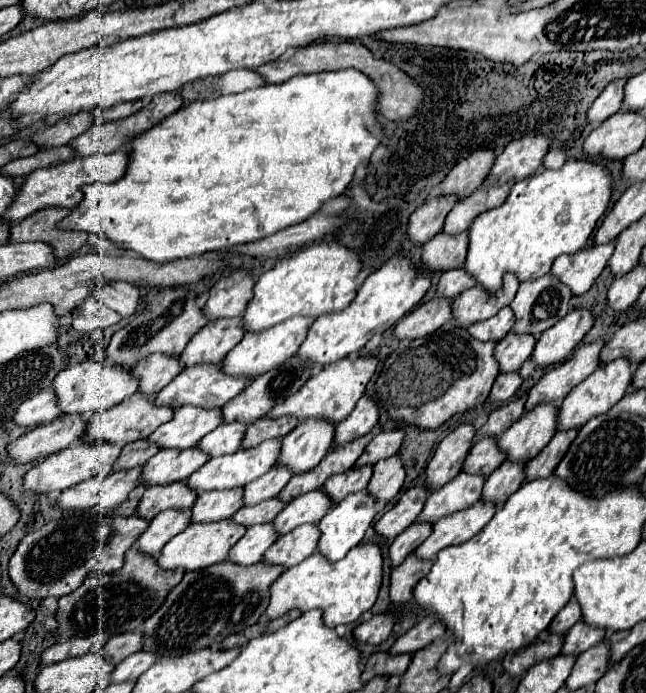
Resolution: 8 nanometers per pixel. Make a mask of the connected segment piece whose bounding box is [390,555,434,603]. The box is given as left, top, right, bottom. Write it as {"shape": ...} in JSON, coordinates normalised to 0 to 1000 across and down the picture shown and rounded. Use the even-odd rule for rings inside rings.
{"shape":[[[635,801],[635,804],[625,807],[625,812],[610,818],[607,835],[604,835],[604,864],[607,864],[607,870],[635,867],[644,841],[650,835],[656,835],[656,830],[666,827],[669,812],[672,812],[669,807],[656,810],[656,807],[647,807],[644,801]]]}

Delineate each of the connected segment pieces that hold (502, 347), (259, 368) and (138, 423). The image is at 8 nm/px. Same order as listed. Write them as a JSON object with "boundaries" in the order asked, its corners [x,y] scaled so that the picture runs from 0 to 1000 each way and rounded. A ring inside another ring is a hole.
{"boundaries":[[[[789,478],[768,498],[768,518],[774,524],[774,532],[780,538],[802,535],[805,527],[824,512],[827,498],[830,498],[827,483],[802,483],[799,478]]],[[[446,460],[443,466],[433,466],[430,472],[418,472],[418,478],[406,478],[406,483],[381,483],[347,518],[347,535],[362,544],[399,544],[433,524],[440,524],[446,515],[452,515],[461,501],[467,498],[467,489],[474,489],[474,478],[480,475],[480,466],[486,460]]],[[[211,564],[204,573],[192,576],[189,582],[176,584],[173,590],[149,596],[136,608],[130,636],[136,636],[136,639],[170,636],[176,642],[195,642],[195,639],[204,639],[214,633],[226,633],[235,622],[241,622],[241,616],[263,608],[266,599],[269,599],[269,593],[263,593],[263,587],[238,587],[238,570],[220,570],[217,564]]]]}

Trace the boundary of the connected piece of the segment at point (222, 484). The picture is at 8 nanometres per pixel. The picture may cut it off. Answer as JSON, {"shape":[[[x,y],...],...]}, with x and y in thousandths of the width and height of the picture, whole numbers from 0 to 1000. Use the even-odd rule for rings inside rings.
{"shape":[[[421,633],[412,639],[402,639],[399,645],[390,648],[375,648],[365,651],[359,657],[347,657],[347,659],[328,659],[322,668],[316,668],[307,680],[300,680],[291,691],[291,700],[297,706],[303,706],[307,711],[313,709],[328,709],[328,706],[356,706],[356,703],[378,703],[381,697],[399,691],[402,685],[409,685],[412,680],[418,680],[433,657],[433,645],[437,645],[437,633]]]}

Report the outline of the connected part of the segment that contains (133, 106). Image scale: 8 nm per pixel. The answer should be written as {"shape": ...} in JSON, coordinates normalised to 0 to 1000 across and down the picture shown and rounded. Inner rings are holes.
{"shape":[[[218,144],[176,152],[176,154],[164,157],[164,160],[152,160],[152,154],[149,154],[149,157],[146,157],[146,169],[149,169],[149,177],[180,175],[180,172],[195,170],[220,156],[221,150]]]}

